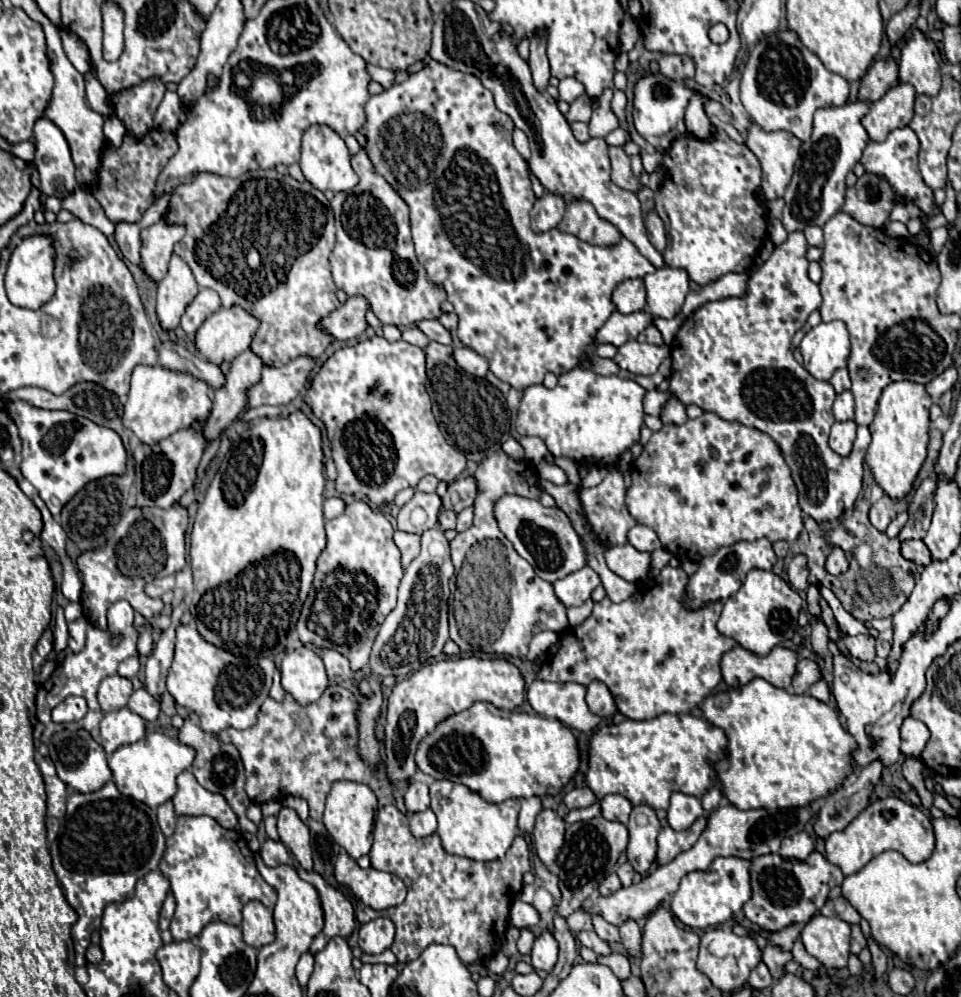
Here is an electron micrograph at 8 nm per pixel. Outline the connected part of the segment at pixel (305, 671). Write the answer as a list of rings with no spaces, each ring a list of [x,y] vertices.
[[[300,647],[288,653],[280,665],[282,687],[300,703],[308,705],[326,691],[328,677],[324,671],[324,661],[312,649]]]

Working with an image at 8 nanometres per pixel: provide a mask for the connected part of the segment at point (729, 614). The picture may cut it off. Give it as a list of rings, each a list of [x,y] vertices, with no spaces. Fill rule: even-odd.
[[[752,569],[748,571],[740,591],[724,601],[722,615],[718,619],[718,631],[726,637],[736,639],[744,649],[756,655],[766,655],[772,647],[792,639],[800,613],[800,595],[776,573]]]

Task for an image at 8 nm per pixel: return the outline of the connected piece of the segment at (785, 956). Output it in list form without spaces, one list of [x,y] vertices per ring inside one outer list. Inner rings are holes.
[[[768,943],[766,949],[764,949],[764,957],[768,957],[768,969],[770,969],[774,981],[782,979],[786,975],[786,969],[784,969],[786,963],[792,961],[792,953],[790,951],[784,951],[778,945],[770,945]]]

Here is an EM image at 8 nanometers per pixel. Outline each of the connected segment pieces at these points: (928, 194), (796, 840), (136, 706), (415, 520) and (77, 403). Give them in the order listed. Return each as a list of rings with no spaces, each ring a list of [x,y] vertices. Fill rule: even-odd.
[[[902,127],[890,131],[884,141],[870,141],[862,153],[860,163],[864,165],[866,173],[880,175],[884,181],[888,181],[894,195],[900,201],[910,201],[912,205],[916,205],[920,209],[920,217],[932,219],[940,215],[942,209],[934,203],[934,191],[924,183],[924,179],[920,179],[918,149],[920,149],[920,141],[916,139],[916,133],[910,127]]]
[[[800,831],[788,839],[782,841],[780,847],[780,855],[786,859],[798,859],[798,861],[806,861],[806,857],[814,851],[814,841],[806,831]]]
[[[144,687],[132,693],[132,697],[128,701],[128,707],[146,721],[156,721],[158,713],[160,713],[158,699],[154,695],[150,695],[148,689],[144,689]]]
[[[416,489],[414,497],[398,513],[398,529],[406,533],[424,533],[436,527],[436,517],[440,511],[440,496],[437,493],[424,493]]]
[[[80,381],[76,383],[74,387],[70,387],[66,393],[62,395],[52,395],[50,391],[46,389],[40,389],[40,387],[22,387],[22,389],[16,389],[16,391],[10,391],[4,401],[10,403],[12,399],[24,399],[26,403],[30,403],[32,407],[40,407],[40,409],[66,409],[74,415],[82,415],[82,417],[88,417],[92,419],[94,423],[98,425],[104,425],[104,427],[110,427],[114,429],[116,433],[122,435],[124,441],[128,441],[130,437],[130,431],[122,425],[122,415],[124,415],[124,405],[120,403],[118,395],[112,395],[112,391],[96,385],[96,383],[88,383],[88,381]]]

